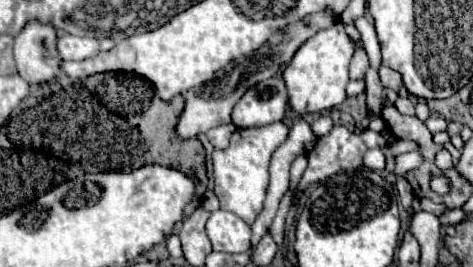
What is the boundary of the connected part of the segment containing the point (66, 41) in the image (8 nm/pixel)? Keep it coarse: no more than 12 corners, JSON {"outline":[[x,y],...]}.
{"outline":[[64,34],[62,60],[86,60],[100,52],[96,38]]}

